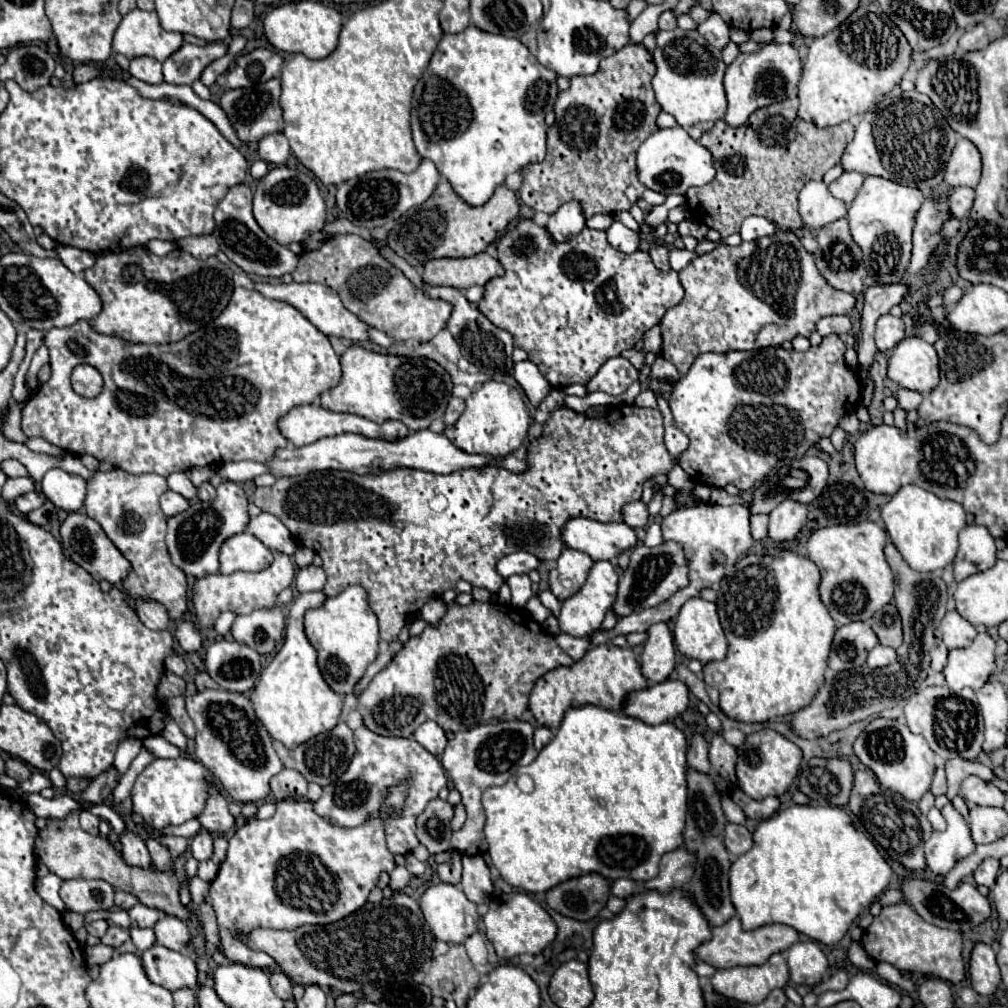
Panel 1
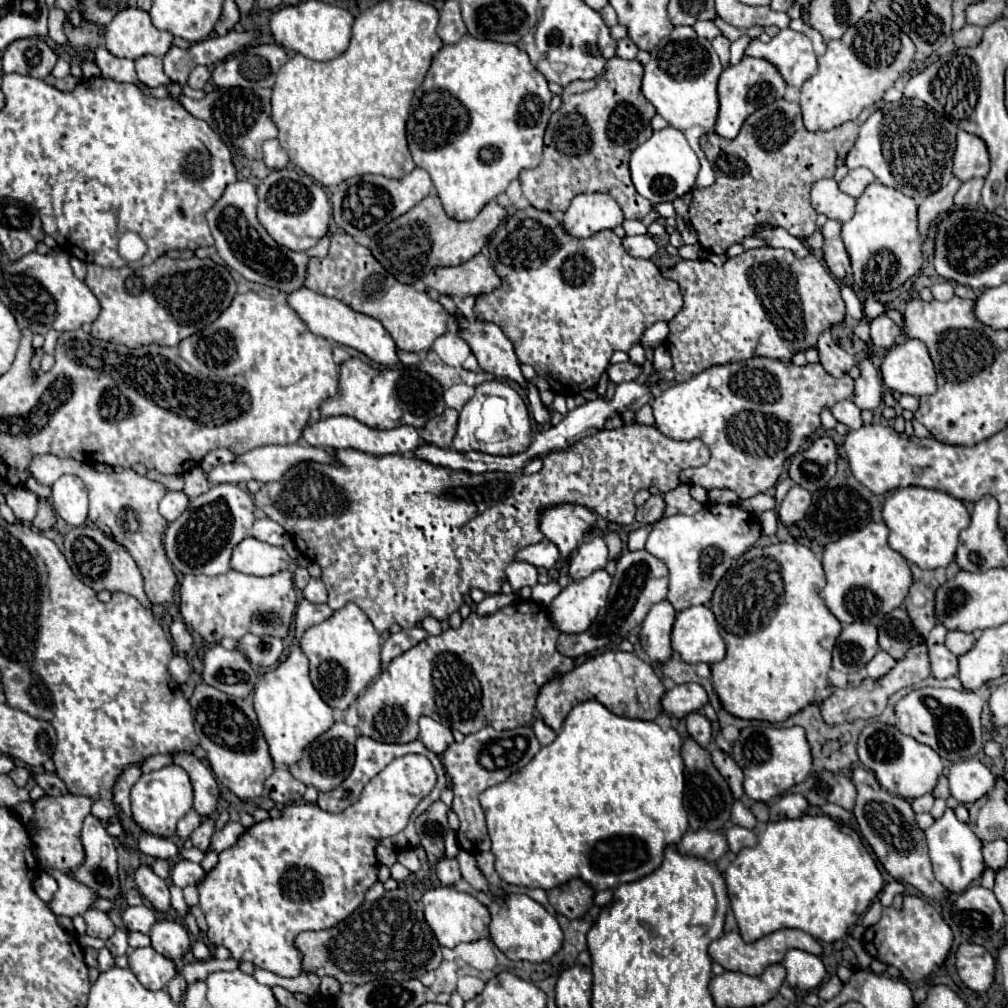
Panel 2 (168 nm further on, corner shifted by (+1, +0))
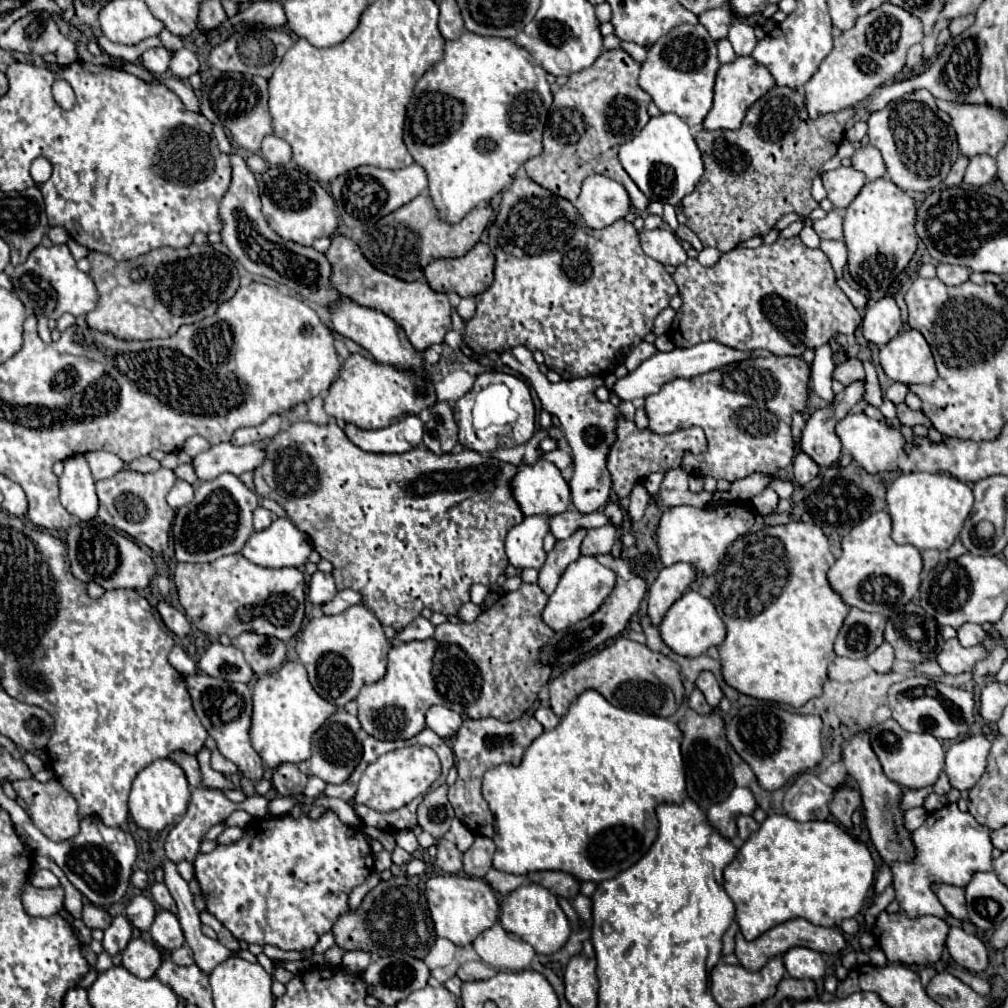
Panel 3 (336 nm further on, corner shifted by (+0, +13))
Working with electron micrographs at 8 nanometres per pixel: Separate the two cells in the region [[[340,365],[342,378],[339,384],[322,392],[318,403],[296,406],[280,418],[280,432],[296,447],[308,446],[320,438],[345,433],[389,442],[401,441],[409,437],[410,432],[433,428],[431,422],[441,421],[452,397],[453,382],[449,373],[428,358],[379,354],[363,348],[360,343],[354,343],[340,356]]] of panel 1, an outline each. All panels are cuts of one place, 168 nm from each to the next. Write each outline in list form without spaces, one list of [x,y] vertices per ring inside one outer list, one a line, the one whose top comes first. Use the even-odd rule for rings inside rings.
[[[354,343],[340,356],[340,365],[342,378],[339,384],[322,392],[318,400],[325,410],[355,414],[380,425],[388,420],[398,420],[408,426],[409,431],[416,433],[418,430],[433,428],[434,425],[431,425],[433,420],[441,421],[452,397],[453,382],[449,373],[446,373],[437,362],[428,358],[379,354],[363,348],[360,343]]]
[[[319,403],[300,405],[292,408],[290,412],[280,418],[278,425],[283,436],[296,447],[308,446],[309,444],[313,444],[313,442],[317,442],[320,438],[338,436],[338,434],[345,433],[360,434],[361,437],[396,442],[401,441],[405,437],[409,437],[411,432],[408,426],[405,426],[403,422],[398,420],[388,420],[380,425],[372,420],[367,420],[367,418],[362,418],[362,416],[356,416],[355,414],[325,410]]]

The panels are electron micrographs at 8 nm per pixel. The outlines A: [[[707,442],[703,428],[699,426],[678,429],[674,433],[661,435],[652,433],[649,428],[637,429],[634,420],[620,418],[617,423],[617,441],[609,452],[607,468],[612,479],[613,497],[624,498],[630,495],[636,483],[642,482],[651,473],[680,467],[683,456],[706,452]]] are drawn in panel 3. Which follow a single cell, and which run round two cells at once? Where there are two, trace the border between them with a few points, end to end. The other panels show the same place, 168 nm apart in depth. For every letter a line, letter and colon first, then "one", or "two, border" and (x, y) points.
A: one

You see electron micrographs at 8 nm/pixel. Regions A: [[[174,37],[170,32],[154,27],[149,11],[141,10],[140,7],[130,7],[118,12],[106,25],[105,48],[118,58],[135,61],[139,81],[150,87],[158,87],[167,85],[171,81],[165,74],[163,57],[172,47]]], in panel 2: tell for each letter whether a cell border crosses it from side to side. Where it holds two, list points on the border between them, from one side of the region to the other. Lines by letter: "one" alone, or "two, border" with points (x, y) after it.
A: two, border (162, 58), (147, 54), (140, 55), (134, 60)

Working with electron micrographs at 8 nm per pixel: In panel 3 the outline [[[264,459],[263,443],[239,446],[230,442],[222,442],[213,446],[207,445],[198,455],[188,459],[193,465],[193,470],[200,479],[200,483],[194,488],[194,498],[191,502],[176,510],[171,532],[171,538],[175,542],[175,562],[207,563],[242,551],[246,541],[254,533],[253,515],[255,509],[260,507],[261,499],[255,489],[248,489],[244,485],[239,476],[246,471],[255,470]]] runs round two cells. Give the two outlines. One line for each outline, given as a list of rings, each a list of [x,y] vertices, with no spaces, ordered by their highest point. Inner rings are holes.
[[[222,442],[207,445],[198,455],[188,460],[200,481],[212,481],[223,473],[240,476],[246,471],[252,472],[264,459],[263,443],[239,446]]]
[[[223,473],[212,481],[200,481],[194,498],[176,510],[171,538],[175,542],[175,562],[207,563],[239,553],[254,533],[253,515],[260,507],[255,489],[248,489],[237,475]]]

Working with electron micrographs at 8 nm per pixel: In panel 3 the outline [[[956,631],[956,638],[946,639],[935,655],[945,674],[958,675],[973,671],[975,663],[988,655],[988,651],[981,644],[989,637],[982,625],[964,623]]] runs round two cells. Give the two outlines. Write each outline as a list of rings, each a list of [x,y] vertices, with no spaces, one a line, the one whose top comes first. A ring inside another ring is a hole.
[[[964,623],[956,631],[956,638],[959,643],[968,648],[980,645],[985,641],[985,638],[989,637],[982,625],[976,625],[976,623]]]
[[[957,638],[946,639],[942,648],[938,649],[935,659],[945,674],[958,675],[974,670],[975,663],[988,655],[985,647],[976,645],[963,647]]]

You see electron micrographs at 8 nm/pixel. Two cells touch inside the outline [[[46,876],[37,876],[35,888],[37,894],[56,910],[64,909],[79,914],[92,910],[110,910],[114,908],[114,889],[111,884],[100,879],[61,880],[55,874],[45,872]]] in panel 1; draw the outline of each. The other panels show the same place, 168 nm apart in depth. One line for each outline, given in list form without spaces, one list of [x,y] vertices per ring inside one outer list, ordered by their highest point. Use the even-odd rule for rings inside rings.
[[[45,872],[44,874],[46,876],[41,878],[41,875],[39,875],[35,881],[37,894],[41,896],[43,901],[53,906],[56,910],[64,910],[65,904],[59,896],[59,890],[64,880],[49,872]]]
[[[69,879],[62,882],[59,896],[65,909],[79,914],[114,908],[114,889],[100,879]]]

